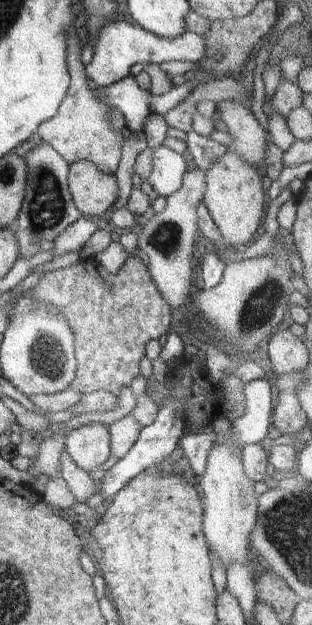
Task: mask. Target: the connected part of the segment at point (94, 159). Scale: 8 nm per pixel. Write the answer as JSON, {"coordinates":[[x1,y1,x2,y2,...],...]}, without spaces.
{"coordinates":[[75,29,67,37,67,65,70,75,69,89,55,114,55,117,39,125,37,136,45,140,57,153,60,153,67,163,89,160,103,173,115,176,120,164,123,134,109,125,109,115,112,107,107,107,95,91,87,84,88,77,85,65,81,63,81,48,85,41,83,32]]}

